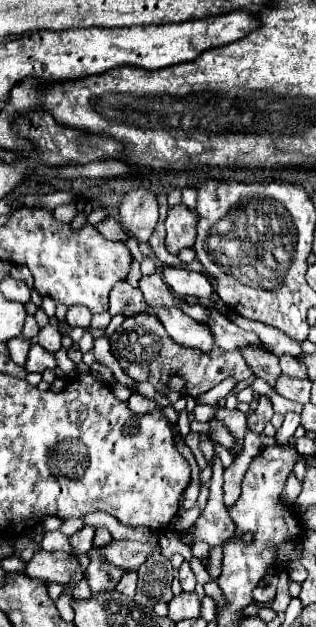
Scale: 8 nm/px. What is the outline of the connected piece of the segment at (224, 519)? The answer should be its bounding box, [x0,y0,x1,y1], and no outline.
[192,455,234,547]

